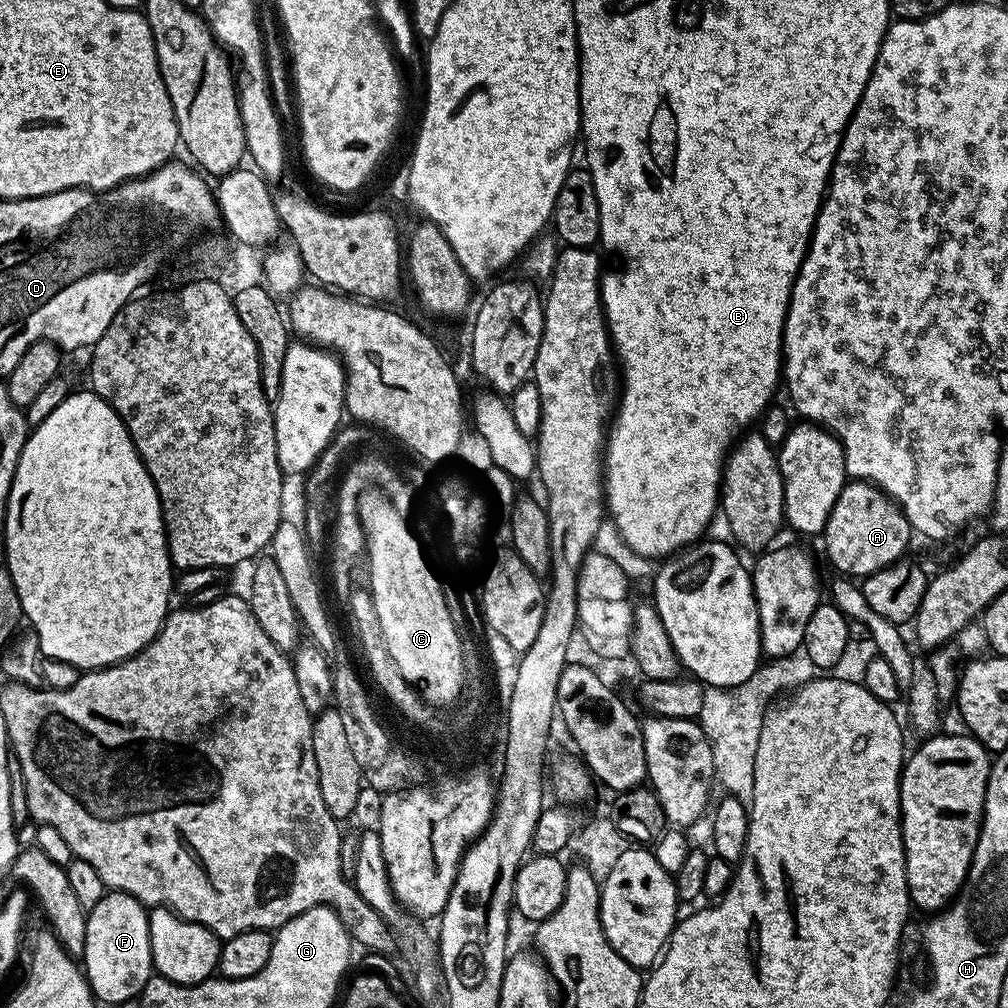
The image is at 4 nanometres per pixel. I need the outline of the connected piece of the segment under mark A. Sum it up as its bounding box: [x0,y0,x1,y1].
[822,479,914,578]

